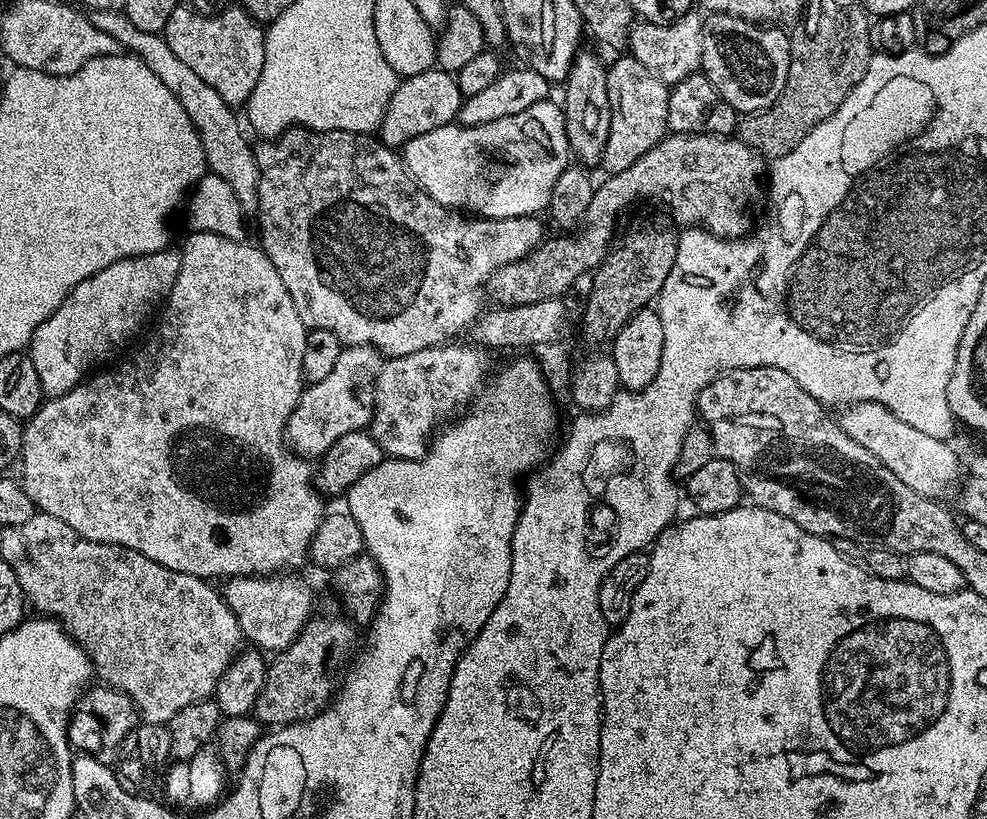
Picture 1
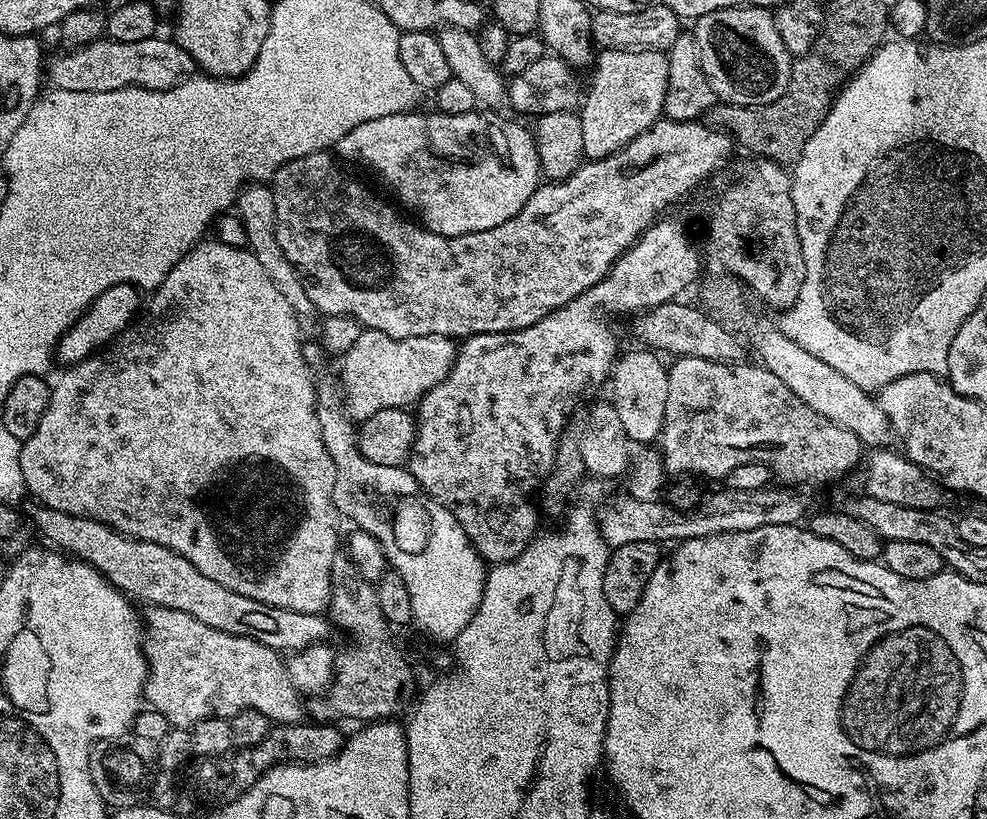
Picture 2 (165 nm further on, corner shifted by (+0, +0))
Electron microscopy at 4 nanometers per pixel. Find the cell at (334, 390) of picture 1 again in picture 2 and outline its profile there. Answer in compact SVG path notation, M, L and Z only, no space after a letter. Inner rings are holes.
M373 328L361 331L358 342L354 342L342 358L341 364L344 365L340 368L339 383L346 393L347 415L353 421L363 422L378 414L378 410L415 405L434 385L448 376L456 363L457 351L457 341L447 336L395 340L390 338L390 334L382 334Z

